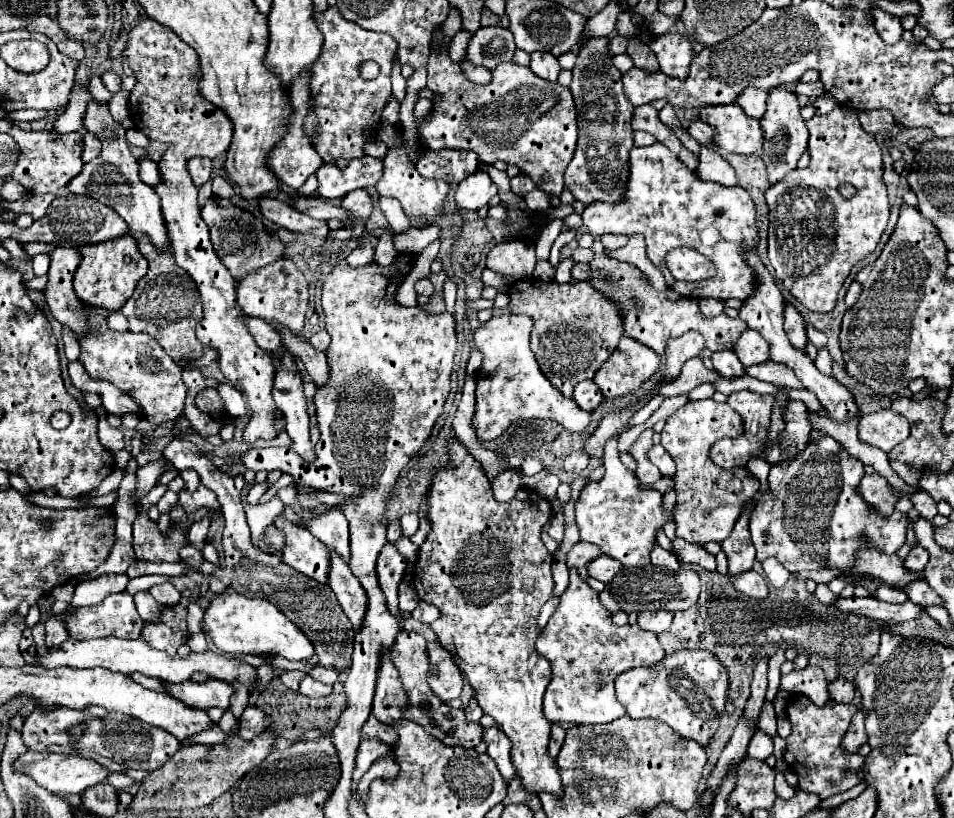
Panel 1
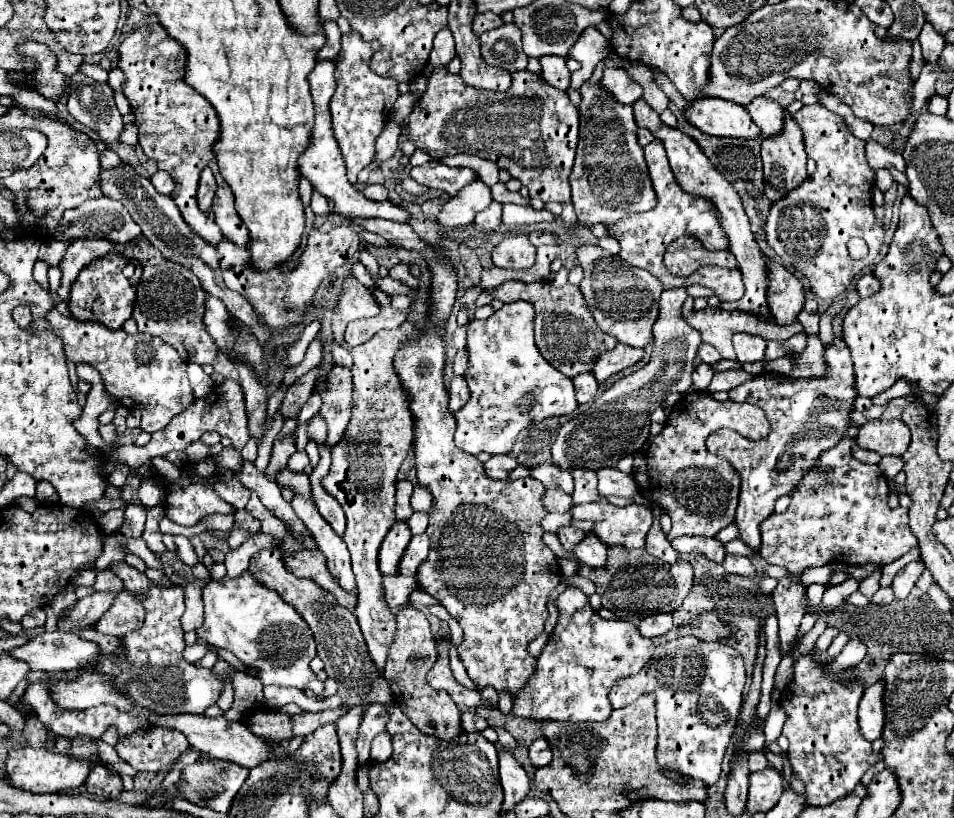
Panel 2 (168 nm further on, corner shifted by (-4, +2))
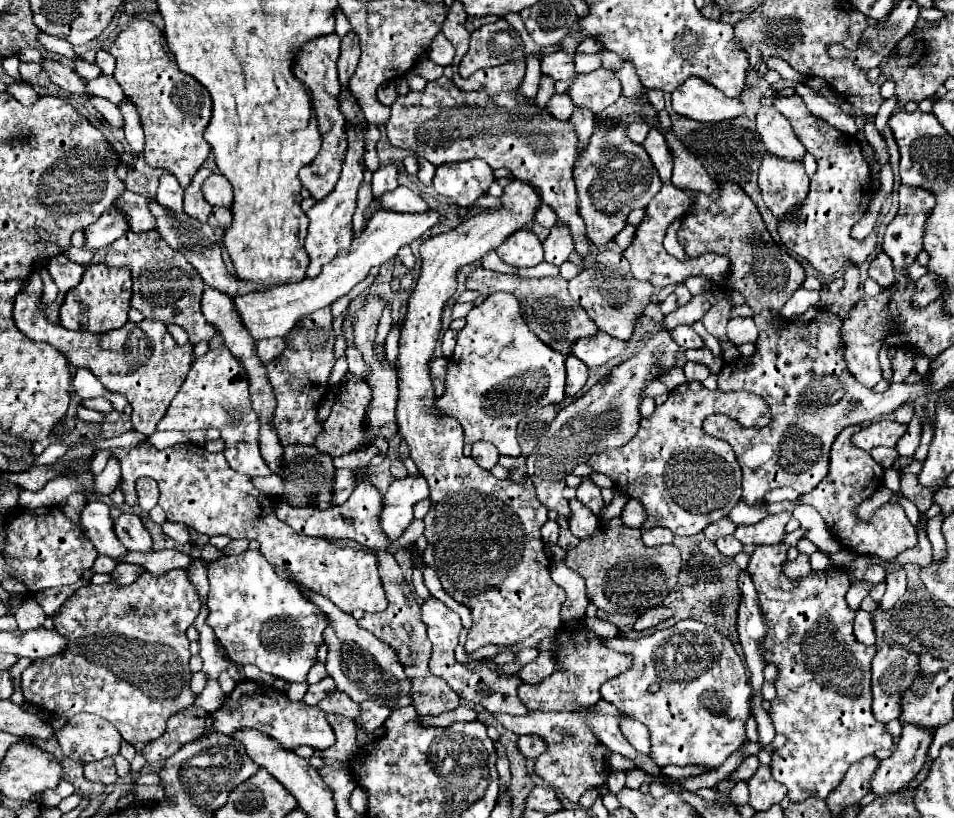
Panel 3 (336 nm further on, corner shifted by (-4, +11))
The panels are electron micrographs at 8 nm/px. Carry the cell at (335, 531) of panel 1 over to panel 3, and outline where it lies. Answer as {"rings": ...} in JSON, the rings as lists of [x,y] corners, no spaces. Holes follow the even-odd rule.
{"rings":[[[337,470],[337,474],[335,474],[335,486],[333,486],[335,504],[347,502],[347,498],[349,498],[351,492],[353,492],[353,488],[355,488],[353,470]]]}

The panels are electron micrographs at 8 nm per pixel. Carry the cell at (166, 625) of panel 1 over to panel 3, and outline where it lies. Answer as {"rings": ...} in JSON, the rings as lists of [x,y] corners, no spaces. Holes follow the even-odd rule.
{"rings":[[[175,568],[175,570],[167,570],[165,574],[161,576],[153,576],[151,572],[145,572],[141,574],[133,584],[129,586],[117,586],[113,582],[109,584],[101,584],[101,586],[95,586],[95,584],[89,584],[89,586],[83,586],[79,590],[75,590],[67,600],[65,604],[59,608],[59,612],[53,616],[53,624],[55,624],[55,630],[65,636],[69,640],[67,644],[67,650],[63,650],[61,654],[55,654],[51,658],[41,658],[41,660],[35,660],[31,662],[31,666],[27,666],[23,672],[21,672],[21,692],[25,696],[25,702],[33,704],[33,706],[41,706],[43,710],[47,710],[49,714],[53,716],[65,716],[65,718],[73,718],[75,714],[79,712],[89,712],[89,714],[97,714],[97,716],[103,716],[107,718],[117,730],[119,734],[123,736],[125,742],[137,746],[137,744],[145,744],[145,742],[151,742],[155,738],[159,738],[165,728],[167,728],[167,720],[171,714],[177,714],[181,710],[185,710],[187,706],[191,706],[195,702],[195,694],[191,692],[189,688],[189,680],[191,680],[191,672],[189,672],[189,640],[185,636],[185,630],[195,622],[197,614],[199,614],[199,606],[201,606],[201,600],[199,600],[199,594],[195,590],[195,586],[191,584],[189,580],[189,574],[187,574],[187,568]]]}

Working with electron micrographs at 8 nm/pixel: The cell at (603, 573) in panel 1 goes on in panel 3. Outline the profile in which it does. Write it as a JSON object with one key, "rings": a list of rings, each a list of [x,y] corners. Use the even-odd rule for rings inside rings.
{"rings":[[[577,498],[569,500],[569,508],[569,530],[579,538],[587,538],[587,534],[593,534],[599,526],[599,518],[595,518],[595,514],[591,514],[591,510],[587,510],[587,506],[581,504]]]}

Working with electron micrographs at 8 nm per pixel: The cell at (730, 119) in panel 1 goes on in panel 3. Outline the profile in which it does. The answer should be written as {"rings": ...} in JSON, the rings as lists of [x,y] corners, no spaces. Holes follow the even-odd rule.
{"rings":[[[691,76],[671,94],[671,106],[677,114],[699,122],[721,122],[743,114],[745,106],[737,98],[727,98],[721,90]]]}

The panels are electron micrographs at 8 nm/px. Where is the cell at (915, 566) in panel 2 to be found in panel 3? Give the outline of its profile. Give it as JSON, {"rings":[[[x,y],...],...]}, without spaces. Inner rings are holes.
{"rings":[[[897,570],[897,572],[889,574],[885,582],[887,582],[887,590],[885,590],[885,594],[883,594],[881,602],[879,602],[879,608],[883,612],[889,612],[897,604],[897,600],[905,594],[905,586],[907,586],[905,570]]]}

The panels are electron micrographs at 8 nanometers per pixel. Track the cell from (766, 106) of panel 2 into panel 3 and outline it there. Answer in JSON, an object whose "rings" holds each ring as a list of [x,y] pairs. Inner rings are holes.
{"rings":[[[773,106],[759,110],[757,132],[761,134],[761,140],[769,154],[783,158],[783,160],[803,160],[805,158],[805,148],[797,140],[795,132],[791,130],[791,124],[787,122],[787,118],[777,114]]]}

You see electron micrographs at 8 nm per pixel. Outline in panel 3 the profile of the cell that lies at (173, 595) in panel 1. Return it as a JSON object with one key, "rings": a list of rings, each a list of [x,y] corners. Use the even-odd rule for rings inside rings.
{"rings":[[[121,514],[119,518],[115,518],[115,534],[127,550],[151,550],[151,534],[147,532],[137,514]]]}

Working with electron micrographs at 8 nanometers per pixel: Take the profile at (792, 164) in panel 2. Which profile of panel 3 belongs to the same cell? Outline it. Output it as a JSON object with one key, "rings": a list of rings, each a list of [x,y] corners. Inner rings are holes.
{"rings":[[[767,154],[759,168],[759,188],[773,216],[785,222],[805,202],[809,194],[809,176],[805,174],[803,162],[783,162]]]}

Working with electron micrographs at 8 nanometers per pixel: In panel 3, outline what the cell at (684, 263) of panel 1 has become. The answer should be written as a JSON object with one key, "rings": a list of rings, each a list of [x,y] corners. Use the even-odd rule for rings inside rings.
{"rings":[[[731,180],[719,182],[717,200],[711,200],[703,192],[695,194],[695,202],[683,218],[683,226],[679,230],[679,244],[691,258],[701,256],[703,252],[727,256],[731,260],[731,272],[725,288],[737,290],[755,314],[765,308],[781,310],[805,280],[805,272],[799,260],[775,244],[755,202],[741,190],[737,182]]]}

